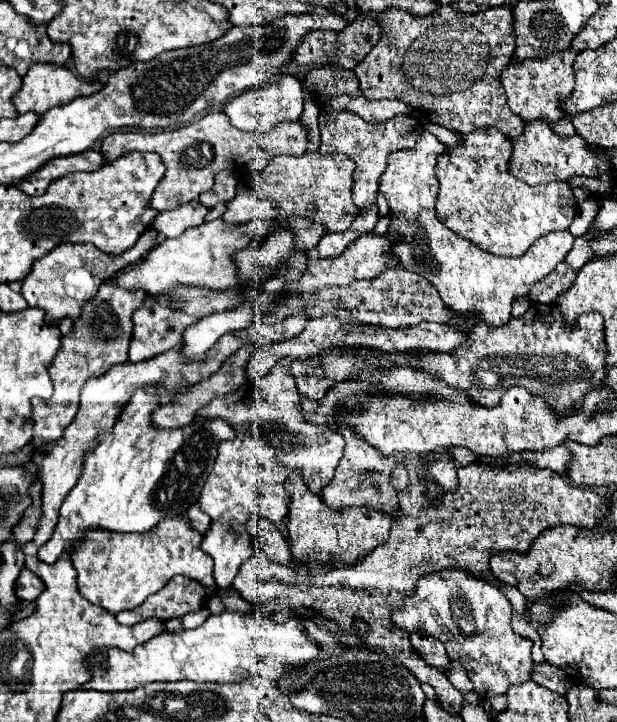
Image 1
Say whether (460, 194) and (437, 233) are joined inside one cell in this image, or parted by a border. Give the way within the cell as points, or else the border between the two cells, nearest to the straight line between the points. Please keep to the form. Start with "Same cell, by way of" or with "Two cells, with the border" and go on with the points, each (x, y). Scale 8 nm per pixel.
Two cells, with the border (438, 179), (439, 190), (435, 205), (438, 220), (446, 228), (449, 228), (452, 232), (458, 234), (460, 238), (466, 240)

